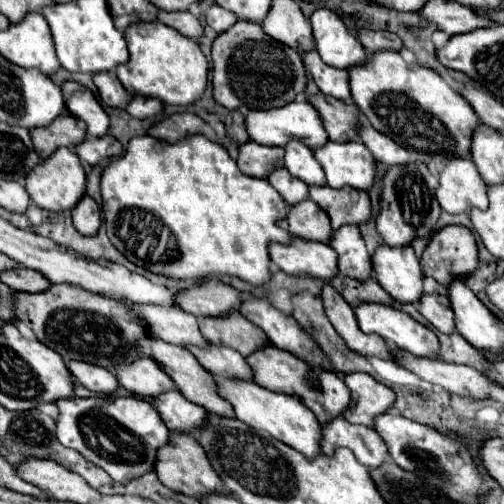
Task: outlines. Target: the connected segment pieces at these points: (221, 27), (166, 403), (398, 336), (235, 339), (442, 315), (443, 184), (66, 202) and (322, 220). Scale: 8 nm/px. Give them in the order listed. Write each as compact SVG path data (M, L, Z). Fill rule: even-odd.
M212 4L210 10L206 12L206 22L208 22L208 26L214 28L216 32L224 32L224 30L228 30L228 28L236 22L236 16L234 16L232 12L228 12L228 10Z
M168 390L152 400L162 422L174 432L194 432L208 412L194 402L188 402L178 390Z
M362 302L360 306L354 308L354 314L356 314L358 326L360 326L362 332L366 332L366 334L374 332L374 334L382 336L388 344L400 346L402 350L408 350L410 354L438 358L438 348L440 348L440 344L438 344L436 334L434 334L430 328L422 326L420 322L416 322L410 314L400 312L400 310L396 310L396 308L388 306L388 304L378 304L378 302Z
M230 310L220 318L204 318L200 320L200 332L212 344L222 344L238 350L244 358L262 344L266 344L266 334L248 322L238 310Z
M422 294L418 300L418 312L440 332L454 332L454 318L446 294Z
M470 158L450 160L438 178L436 198L450 214L468 212L470 208L488 208L486 184Z
M60 148L60 150L56 150L56 154L50 154L34 170L28 172L28 176L24 180L24 188L30 196L30 200L44 210L52 210L52 212L72 210L84 194L86 172L70 148Z
M302 200L296 206L290 206L288 216L278 222L280 228L288 230L296 238L328 242L332 236L328 214L312 200Z

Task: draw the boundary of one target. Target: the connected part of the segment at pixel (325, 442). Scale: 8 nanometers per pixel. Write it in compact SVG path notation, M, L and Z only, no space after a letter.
M332 418L320 428L320 452L326 456L332 454L334 448L344 446L350 448L356 460L368 468L380 466L380 462L388 460L388 448L384 446L384 442L380 442L380 436L372 428L350 424L344 418Z

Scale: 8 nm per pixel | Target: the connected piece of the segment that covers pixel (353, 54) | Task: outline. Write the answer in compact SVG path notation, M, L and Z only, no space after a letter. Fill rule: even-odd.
M318 8L310 18L314 46L320 58L334 68L350 68L366 60L366 52L348 32L340 16L328 8Z

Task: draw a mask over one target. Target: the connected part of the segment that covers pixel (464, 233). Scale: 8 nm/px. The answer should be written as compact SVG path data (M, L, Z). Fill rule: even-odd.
M444 226L428 242L422 254L422 272L442 286L454 278L470 276L478 266L476 238L466 226Z

